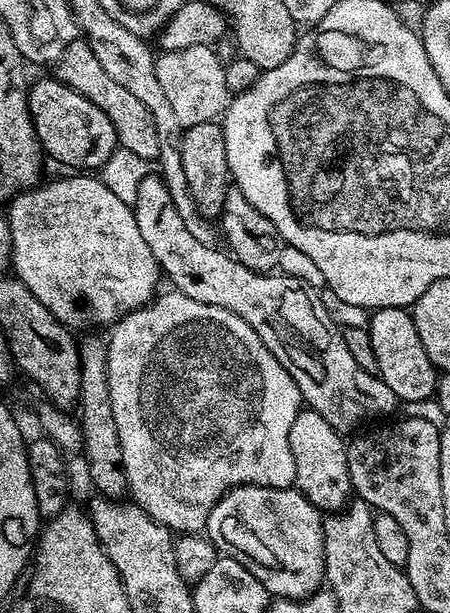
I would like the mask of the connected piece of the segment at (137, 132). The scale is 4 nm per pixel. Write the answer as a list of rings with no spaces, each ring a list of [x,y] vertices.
[[[84,39],[73,41],[66,48],[66,55],[57,62],[56,77],[70,88],[74,88],[84,99],[88,99],[96,107],[108,115],[108,119],[115,125],[115,135],[118,137],[118,145],[123,149],[132,151],[140,158],[153,162],[160,151],[160,135],[156,135],[156,123],[152,123],[152,115],[148,115],[148,107],[136,99],[136,95],[128,92],[128,87],[120,87],[116,79],[108,76],[108,71],[100,67],[90,45]]]

